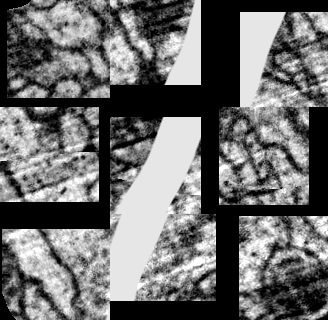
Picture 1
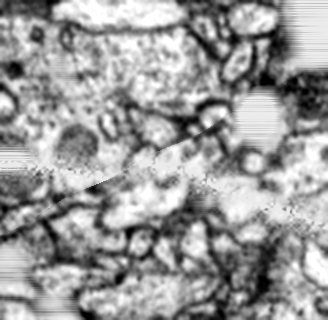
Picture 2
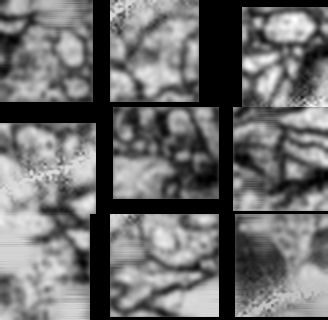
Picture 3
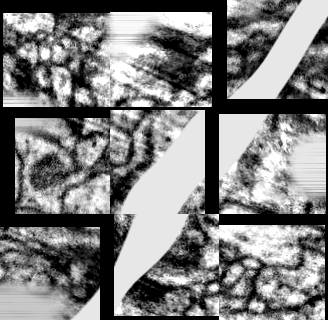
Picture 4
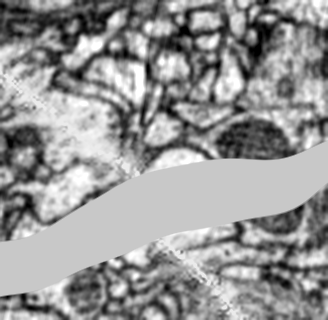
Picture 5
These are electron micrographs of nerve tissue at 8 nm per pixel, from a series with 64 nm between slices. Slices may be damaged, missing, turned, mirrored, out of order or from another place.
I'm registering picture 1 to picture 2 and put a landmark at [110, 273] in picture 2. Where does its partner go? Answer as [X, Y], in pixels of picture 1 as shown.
[279, 160]

